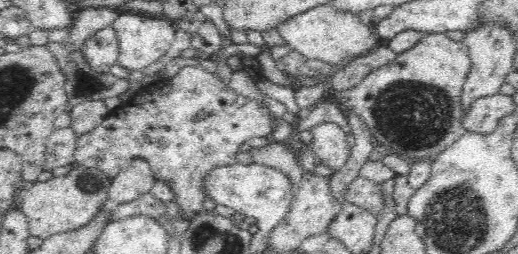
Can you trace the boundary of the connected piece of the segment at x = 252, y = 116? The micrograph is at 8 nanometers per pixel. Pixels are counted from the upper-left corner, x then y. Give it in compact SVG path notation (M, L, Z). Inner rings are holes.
M200 64L182 67L174 77L160 79L139 89L126 102L122 101L113 111L105 111L101 116L104 121L85 135L80 135L76 143L75 163L85 168L103 172L112 180L120 171L124 171L136 160L150 164L156 181L162 180L175 194L174 201L183 211L181 218L191 221L197 212L204 210L205 179L214 167L236 163L240 146L254 137L271 139L275 121L262 100L242 96L228 88L222 79ZM199 113L210 113L198 120Z

